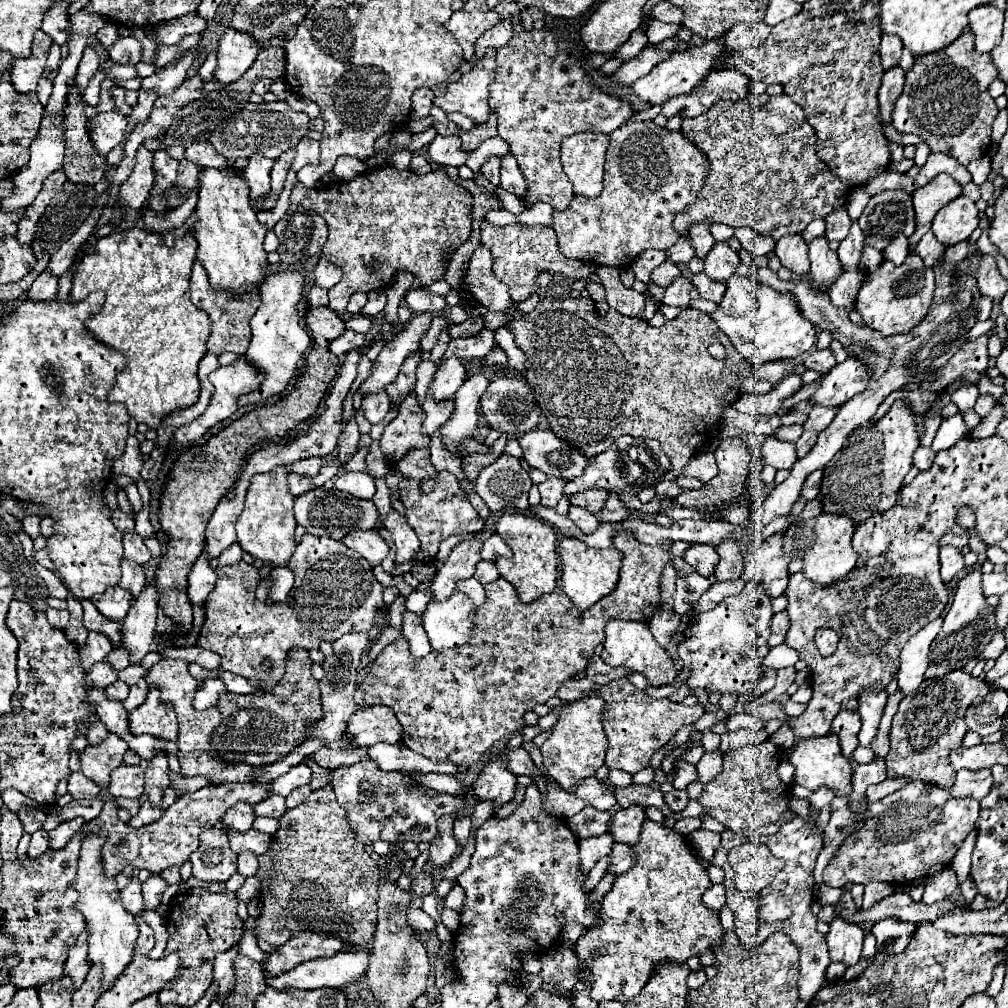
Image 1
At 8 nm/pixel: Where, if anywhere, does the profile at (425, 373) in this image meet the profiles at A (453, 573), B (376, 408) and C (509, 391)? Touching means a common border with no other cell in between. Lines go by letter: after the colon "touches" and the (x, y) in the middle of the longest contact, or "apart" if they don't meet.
A: apart
B: apart
C: apart

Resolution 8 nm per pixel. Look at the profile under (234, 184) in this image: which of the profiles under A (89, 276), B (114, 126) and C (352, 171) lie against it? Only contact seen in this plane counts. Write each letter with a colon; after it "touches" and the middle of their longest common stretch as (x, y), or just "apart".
A: touches (196, 244)
B: apart
C: apart

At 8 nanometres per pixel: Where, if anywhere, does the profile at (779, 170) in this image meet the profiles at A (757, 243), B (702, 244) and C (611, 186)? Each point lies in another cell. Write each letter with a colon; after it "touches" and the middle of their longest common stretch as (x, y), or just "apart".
A: touches (756, 232)
B: touches (696, 223)
C: touches (703, 180)

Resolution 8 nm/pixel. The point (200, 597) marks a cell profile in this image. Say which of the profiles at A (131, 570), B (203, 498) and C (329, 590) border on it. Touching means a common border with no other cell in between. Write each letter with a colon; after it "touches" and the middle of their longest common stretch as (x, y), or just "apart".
A: apart
B: touches (197, 558)
C: touches (213, 587)

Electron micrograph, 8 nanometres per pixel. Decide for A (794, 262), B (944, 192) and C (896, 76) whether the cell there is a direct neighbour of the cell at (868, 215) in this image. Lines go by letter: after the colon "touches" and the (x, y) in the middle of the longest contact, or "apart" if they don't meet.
A: apart
B: touches (914, 216)
C: apart

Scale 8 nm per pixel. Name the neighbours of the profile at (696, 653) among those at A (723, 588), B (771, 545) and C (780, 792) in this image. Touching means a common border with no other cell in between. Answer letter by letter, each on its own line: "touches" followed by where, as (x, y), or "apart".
A: touches (721, 600)
B: touches (766, 591)
C: apart

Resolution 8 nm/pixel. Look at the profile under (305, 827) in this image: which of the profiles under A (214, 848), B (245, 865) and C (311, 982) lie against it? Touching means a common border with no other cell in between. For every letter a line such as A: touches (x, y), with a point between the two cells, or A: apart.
A: apart
B: touches (258, 865)
C: touches (358, 946)

